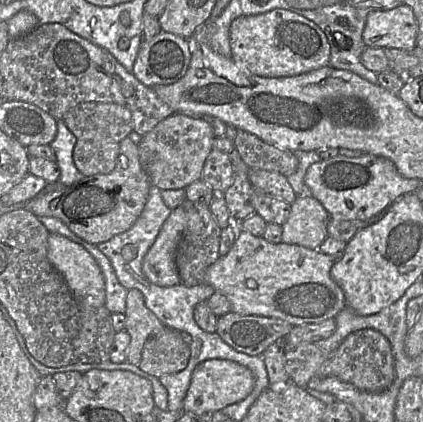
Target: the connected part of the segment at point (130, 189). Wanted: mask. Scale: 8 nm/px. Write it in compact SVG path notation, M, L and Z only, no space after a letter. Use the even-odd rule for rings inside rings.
M126 137L120 142L116 164L110 173L84 177L60 190L43 191L28 201L27 210L36 217L61 220L77 237L97 246L132 227L145 207L151 186L140 162L138 145Z

